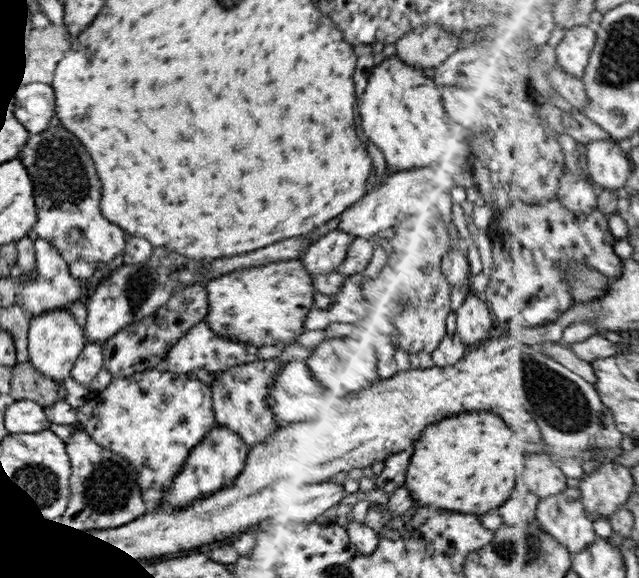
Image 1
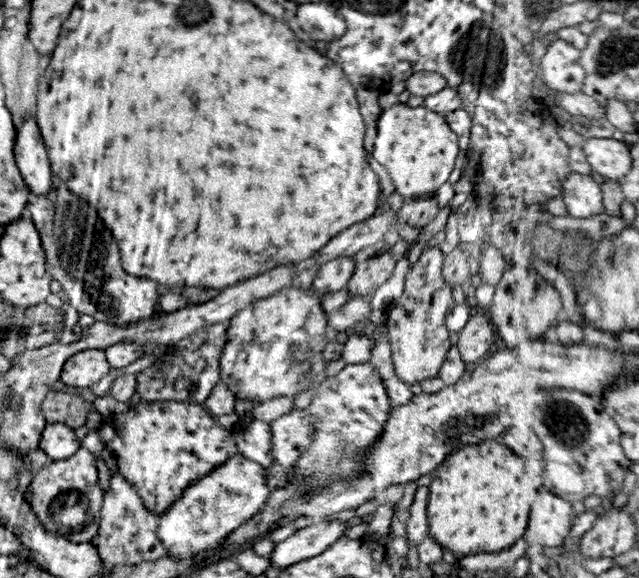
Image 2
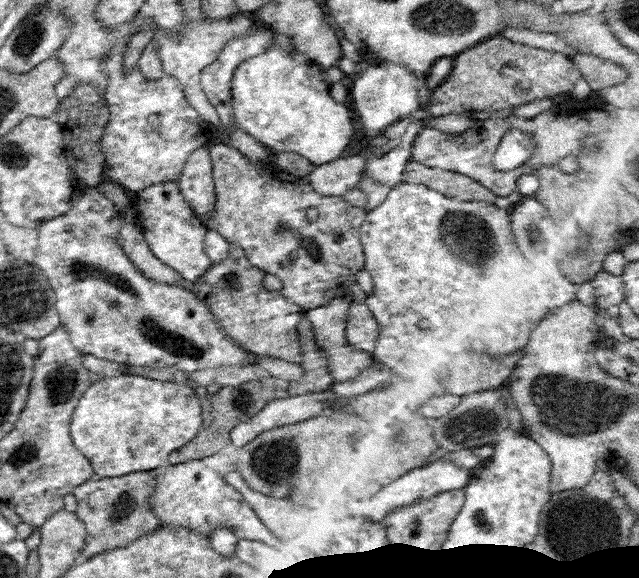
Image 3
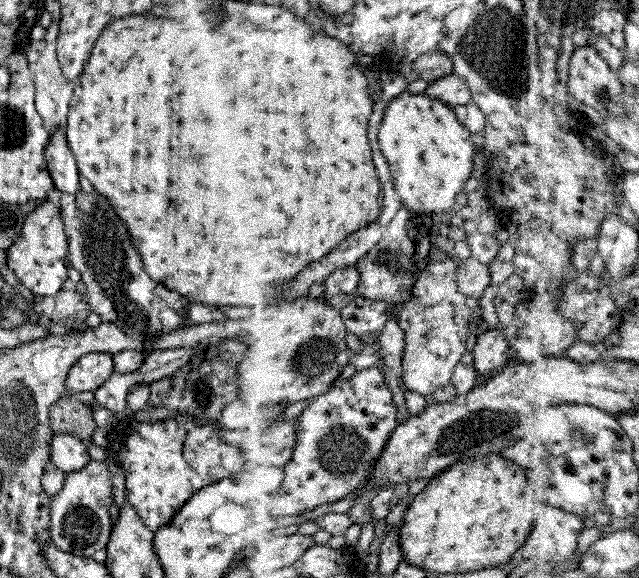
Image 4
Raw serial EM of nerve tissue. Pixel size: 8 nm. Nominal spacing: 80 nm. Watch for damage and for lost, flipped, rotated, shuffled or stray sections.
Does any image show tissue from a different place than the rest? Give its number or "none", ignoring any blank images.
3

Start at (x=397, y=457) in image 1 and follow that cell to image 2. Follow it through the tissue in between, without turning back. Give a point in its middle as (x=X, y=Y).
(x=417, y=527)

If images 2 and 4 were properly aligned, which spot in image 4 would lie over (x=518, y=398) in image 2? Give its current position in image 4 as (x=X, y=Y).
(x=529, y=407)

